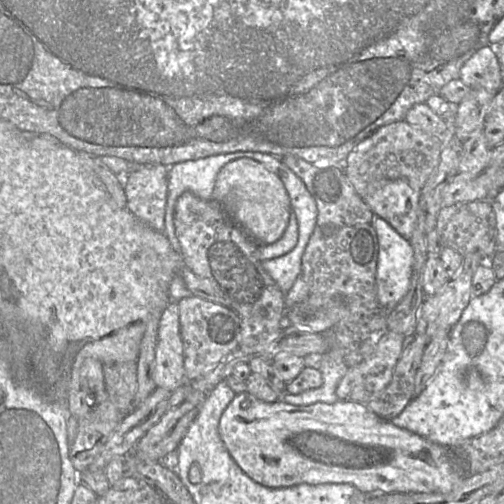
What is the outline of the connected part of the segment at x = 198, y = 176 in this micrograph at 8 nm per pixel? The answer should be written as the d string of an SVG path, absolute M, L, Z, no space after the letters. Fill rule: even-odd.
M235 152L235 153L208 156L208 157L200 158L198 160L184 161L170 166L168 171L168 193L167 193L166 211L172 212L173 223L174 223L174 212L175 212L176 202L184 192L189 191L201 199L212 200L216 177L219 171L226 164L239 159L253 158L252 160L260 163L268 171L272 172L269 169L270 162L267 160L267 157L278 157L278 156L269 155L260 152Z

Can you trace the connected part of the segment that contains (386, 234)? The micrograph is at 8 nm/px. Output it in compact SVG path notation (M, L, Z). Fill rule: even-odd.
M374 217L372 225L376 231L379 253L376 271L377 300L380 309L393 309L406 296L413 274L414 250L410 240L403 238L388 222Z

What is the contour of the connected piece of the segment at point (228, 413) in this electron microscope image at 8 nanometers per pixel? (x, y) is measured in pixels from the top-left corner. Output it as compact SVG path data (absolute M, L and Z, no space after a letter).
M248 393L236 394L233 400L224 410L219 421L220 437L238 466L255 482L269 488L291 487L299 484L326 484L347 483L353 485L358 492L363 494L374 493L448 493L467 476L471 476L469 465L464 458L459 458L451 448L445 447L428 439L399 428L390 421L383 419L371 411L366 405L353 401L337 401L332 404L318 402L307 406L290 405L282 401L273 403L263 402Z

